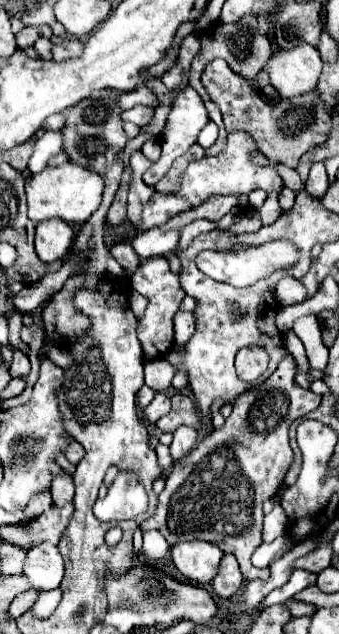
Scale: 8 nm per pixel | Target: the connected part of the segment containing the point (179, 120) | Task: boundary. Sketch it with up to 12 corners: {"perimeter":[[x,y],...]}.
{"perimeter":[[188,86],[176,96],[160,138],[162,156],[142,180],[154,186],[208,124]]}

